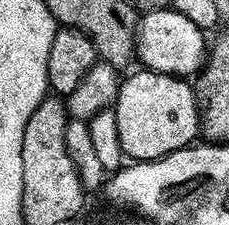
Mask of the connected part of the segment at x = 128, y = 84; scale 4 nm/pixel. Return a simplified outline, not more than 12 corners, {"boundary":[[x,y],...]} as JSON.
{"boundary":[[139,69],[119,84],[117,137],[131,161],[192,146],[192,84]]}

